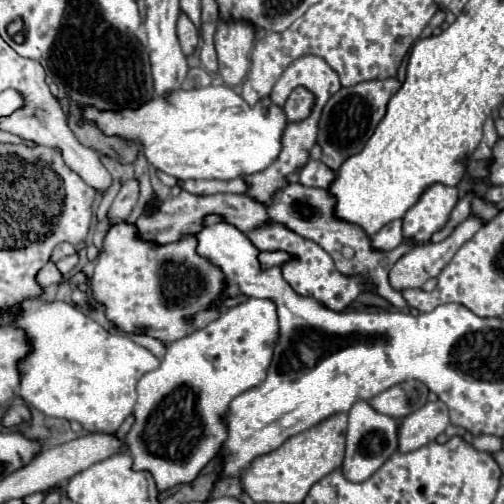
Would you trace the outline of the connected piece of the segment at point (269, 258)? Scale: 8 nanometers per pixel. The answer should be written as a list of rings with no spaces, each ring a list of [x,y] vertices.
[[[271,250],[271,252],[259,252],[259,264],[263,270],[273,266],[283,266],[285,262],[293,260],[293,256],[285,250]]]

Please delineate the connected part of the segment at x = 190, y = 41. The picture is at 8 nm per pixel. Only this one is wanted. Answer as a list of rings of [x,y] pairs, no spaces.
[[[181,14],[179,22],[177,22],[177,36],[179,36],[179,42],[181,42],[183,54],[185,56],[193,54],[195,48],[197,48],[197,44],[199,44],[199,32],[195,30],[195,26],[187,18],[187,14]]]

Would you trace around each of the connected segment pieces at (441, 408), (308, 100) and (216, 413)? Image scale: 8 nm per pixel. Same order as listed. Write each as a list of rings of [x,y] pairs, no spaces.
[[[441,400],[427,402],[399,424],[399,452],[417,450],[433,442],[449,424],[449,410]]]
[[[293,90],[284,105],[284,111],[287,119],[291,122],[303,120],[313,104],[313,96],[307,90]]]
[[[249,298],[237,306],[223,308],[221,314],[205,328],[171,342],[167,354],[159,358],[161,366],[147,372],[137,384],[137,404],[133,412],[135,422],[125,436],[125,450],[129,456],[133,456],[133,470],[151,472],[161,492],[179,484],[191,484],[199,472],[219,454],[223,442],[227,440],[225,416],[229,414],[231,400],[259,386],[267,378],[277,340],[279,322],[275,302],[267,298]]]

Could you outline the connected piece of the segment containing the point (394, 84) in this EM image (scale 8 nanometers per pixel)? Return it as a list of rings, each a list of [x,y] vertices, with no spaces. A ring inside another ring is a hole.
[[[385,78],[385,80],[369,80],[361,82],[351,88],[341,88],[337,94],[329,98],[329,102],[323,108],[321,122],[319,122],[319,136],[317,144],[323,148],[321,160],[331,168],[337,170],[339,162],[347,158],[347,154],[357,154],[363,150],[363,142],[371,138],[375,126],[381,122],[389,98],[399,90],[401,82],[397,78]]]

